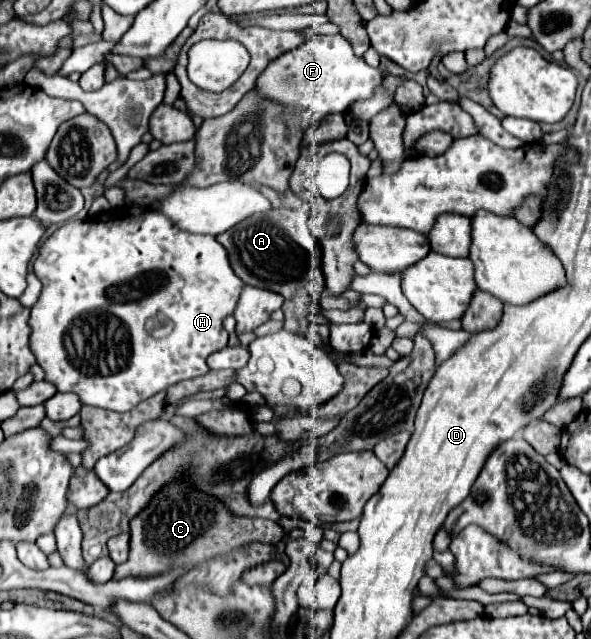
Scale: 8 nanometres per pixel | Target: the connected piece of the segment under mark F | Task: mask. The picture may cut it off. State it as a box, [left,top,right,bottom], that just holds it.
[253,35,385,131]

